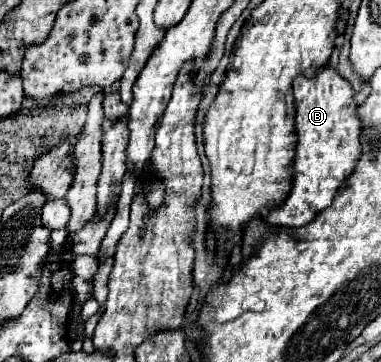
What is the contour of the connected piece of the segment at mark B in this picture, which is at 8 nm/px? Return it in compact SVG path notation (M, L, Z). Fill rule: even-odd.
M328 65L322 67L314 77L298 75L294 79L296 157L292 161L292 189L284 203L268 211L266 221L270 225L290 229L304 227L316 217L318 211L332 203L340 183L352 173L352 167L362 151L362 119L358 117L358 105L352 95L352 85Z

